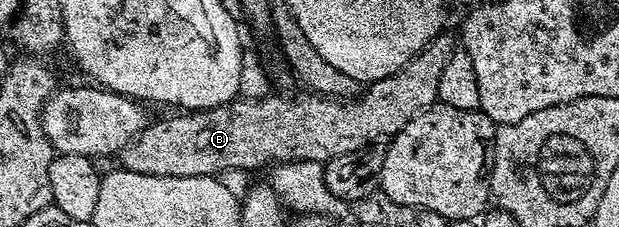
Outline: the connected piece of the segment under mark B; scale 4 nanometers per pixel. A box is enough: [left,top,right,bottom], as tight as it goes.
[118,31,458,177]

